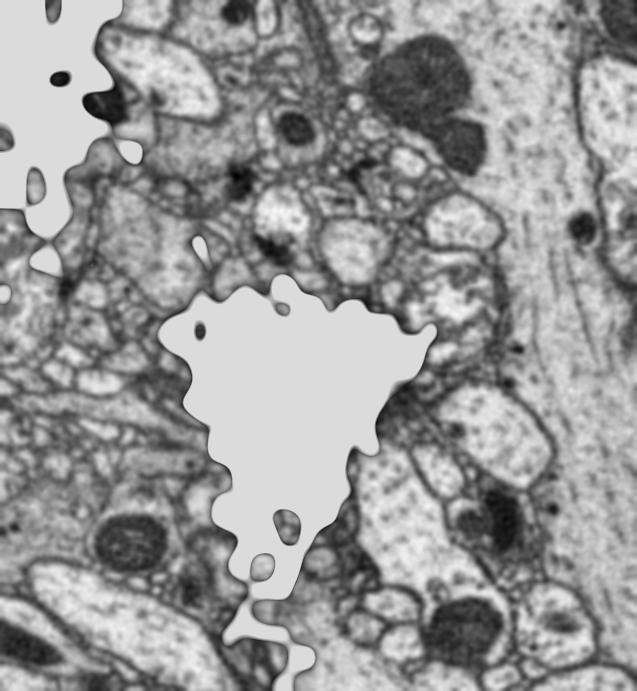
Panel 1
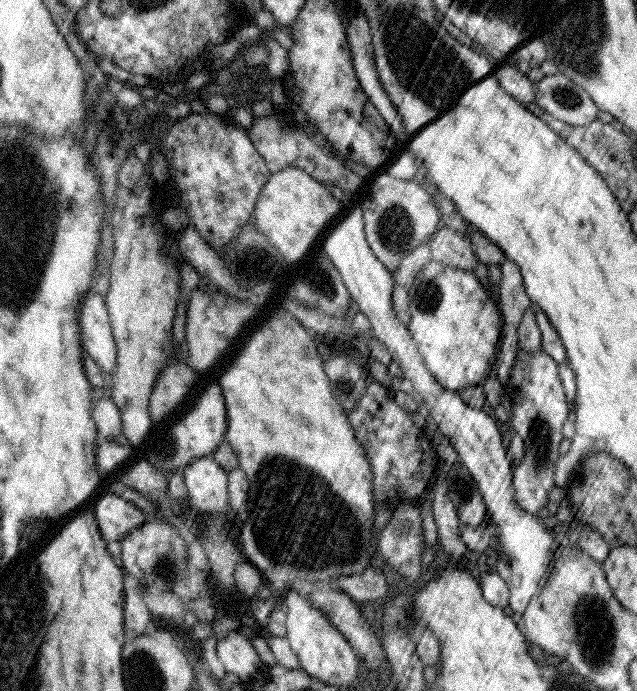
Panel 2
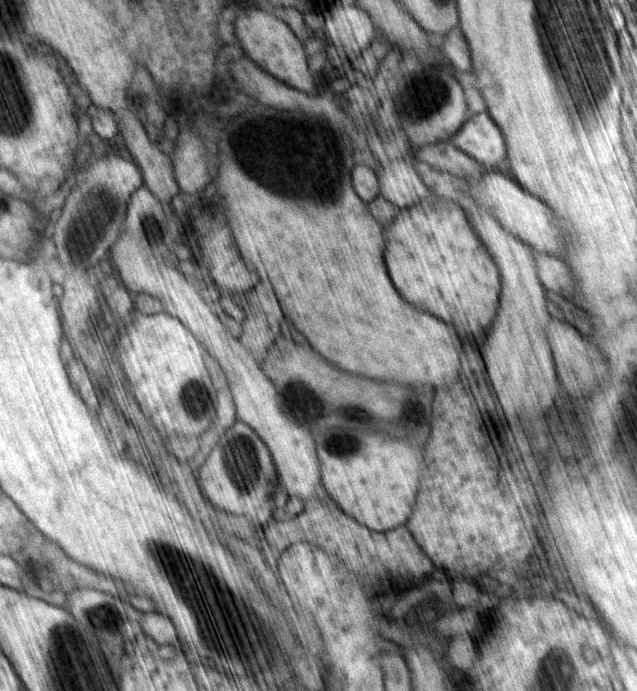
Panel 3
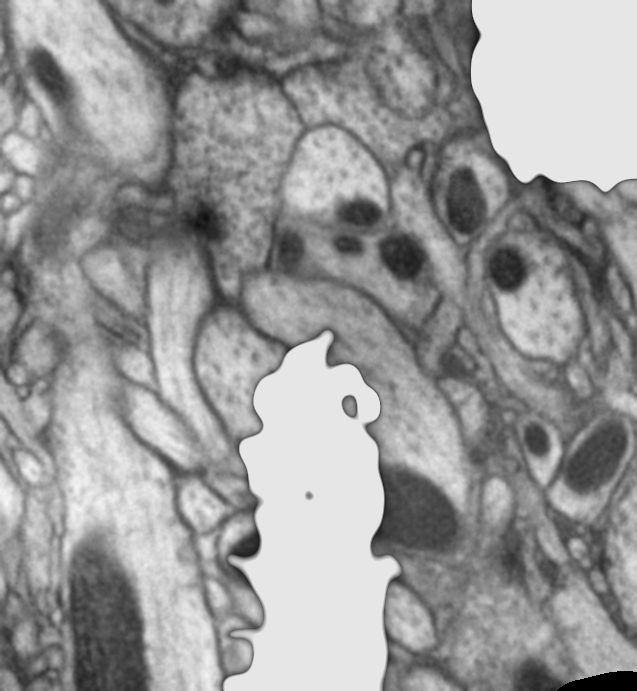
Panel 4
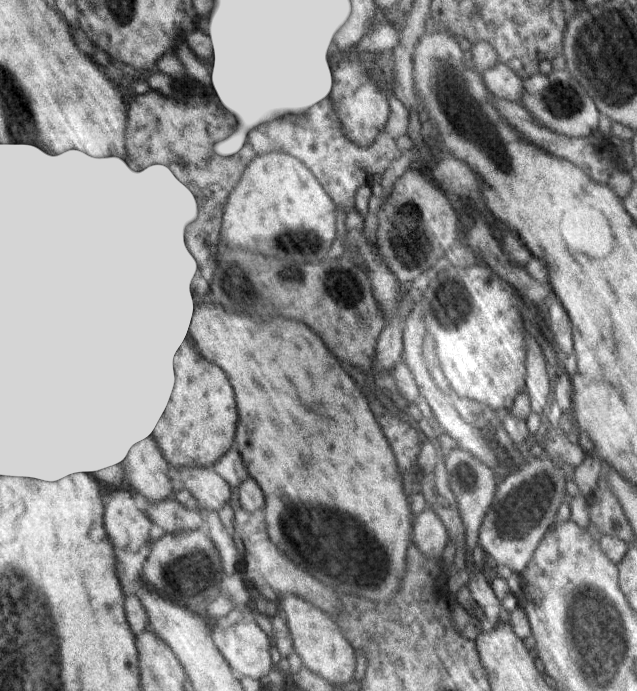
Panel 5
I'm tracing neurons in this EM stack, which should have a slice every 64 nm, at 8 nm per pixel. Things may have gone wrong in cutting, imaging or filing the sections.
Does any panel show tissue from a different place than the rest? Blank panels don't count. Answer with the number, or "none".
1

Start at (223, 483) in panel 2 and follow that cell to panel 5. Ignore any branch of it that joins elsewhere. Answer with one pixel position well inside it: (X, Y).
(212, 491)

